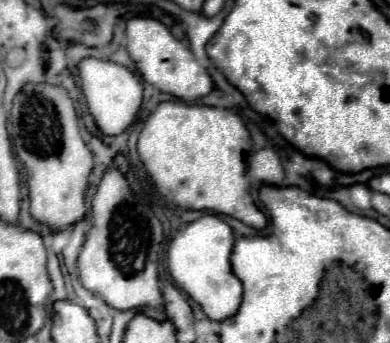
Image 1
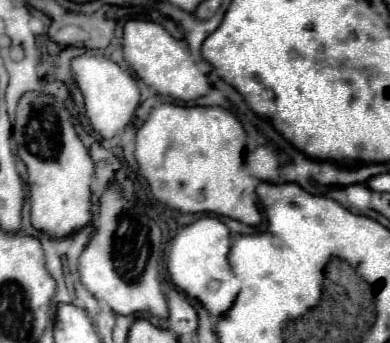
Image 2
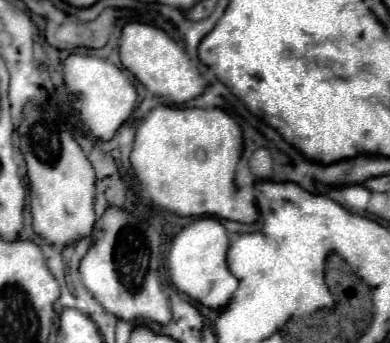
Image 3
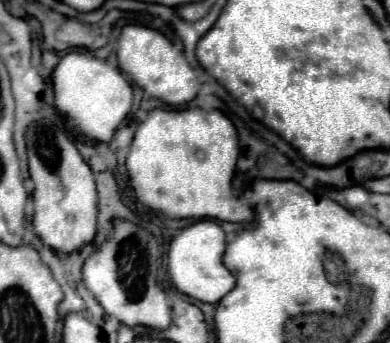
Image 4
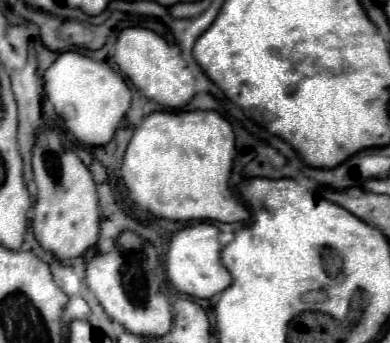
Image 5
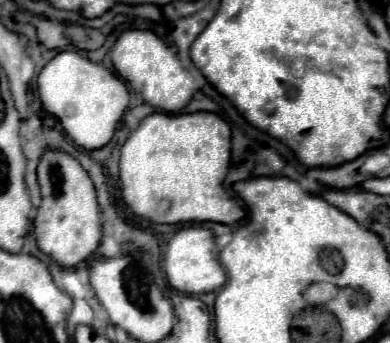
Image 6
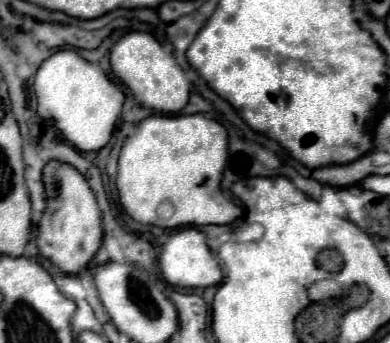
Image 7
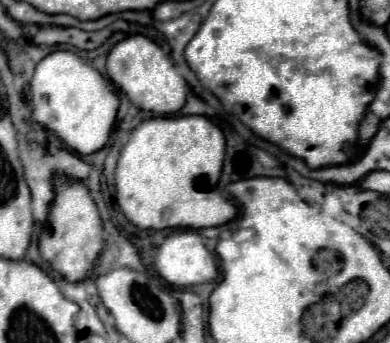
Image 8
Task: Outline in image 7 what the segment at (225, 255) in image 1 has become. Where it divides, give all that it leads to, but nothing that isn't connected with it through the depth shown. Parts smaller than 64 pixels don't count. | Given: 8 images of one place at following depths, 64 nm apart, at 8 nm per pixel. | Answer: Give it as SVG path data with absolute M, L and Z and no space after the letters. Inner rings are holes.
M184 228L174 232L160 252L160 268L168 284L176 288L208 288L222 282L218 258L208 248L208 238L198 228Z

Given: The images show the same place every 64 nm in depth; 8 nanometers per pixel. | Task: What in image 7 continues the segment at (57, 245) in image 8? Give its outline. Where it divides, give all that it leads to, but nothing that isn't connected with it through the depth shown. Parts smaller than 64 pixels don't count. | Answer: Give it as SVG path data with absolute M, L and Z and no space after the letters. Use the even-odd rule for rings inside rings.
M50 160L42 170L42 182L46 188L46 208L38 222L38 250L62 272L78 274L102 242L102 214L96 204L96 196L86 176L68 162Z

